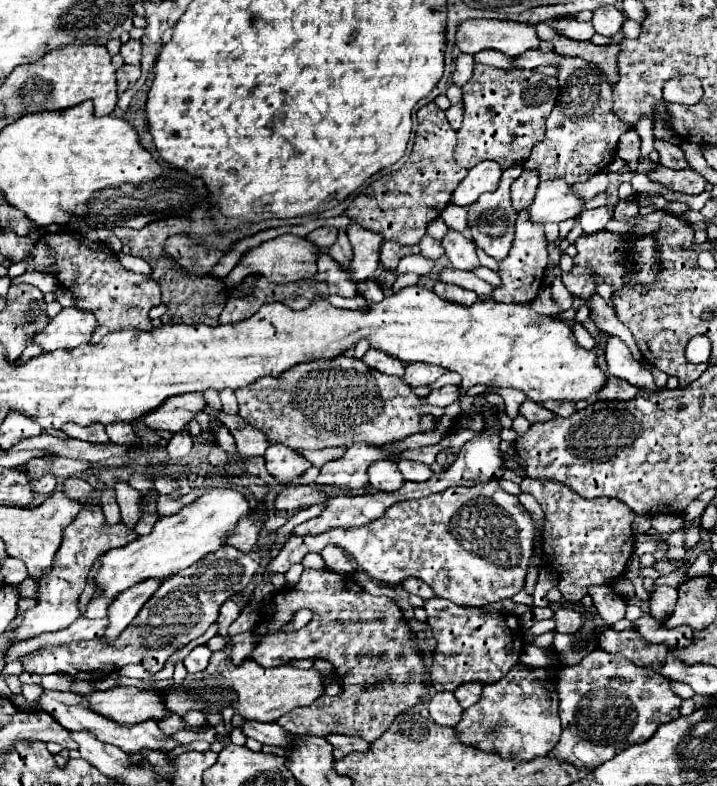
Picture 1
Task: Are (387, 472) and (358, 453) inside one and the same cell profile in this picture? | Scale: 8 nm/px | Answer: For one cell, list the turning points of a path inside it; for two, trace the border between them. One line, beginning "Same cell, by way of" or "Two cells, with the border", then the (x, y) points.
Two cells, with the border (368, 485), (368, 467), (373, 462), (377, 462), (377, 460), (390, 459)

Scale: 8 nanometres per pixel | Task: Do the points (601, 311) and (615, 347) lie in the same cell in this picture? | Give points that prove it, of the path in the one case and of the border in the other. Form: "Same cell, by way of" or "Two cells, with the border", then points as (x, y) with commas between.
Two cells, with the border (600, 329), (607, 334), (621, 338), (629, 347), (633, 358), (644, 362)

